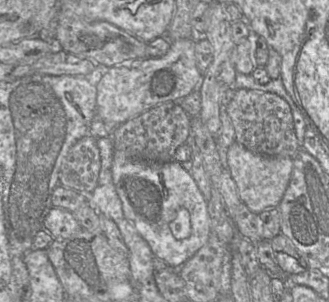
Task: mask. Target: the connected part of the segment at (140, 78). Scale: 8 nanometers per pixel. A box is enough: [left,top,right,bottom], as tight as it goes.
[96,39,202,128]

